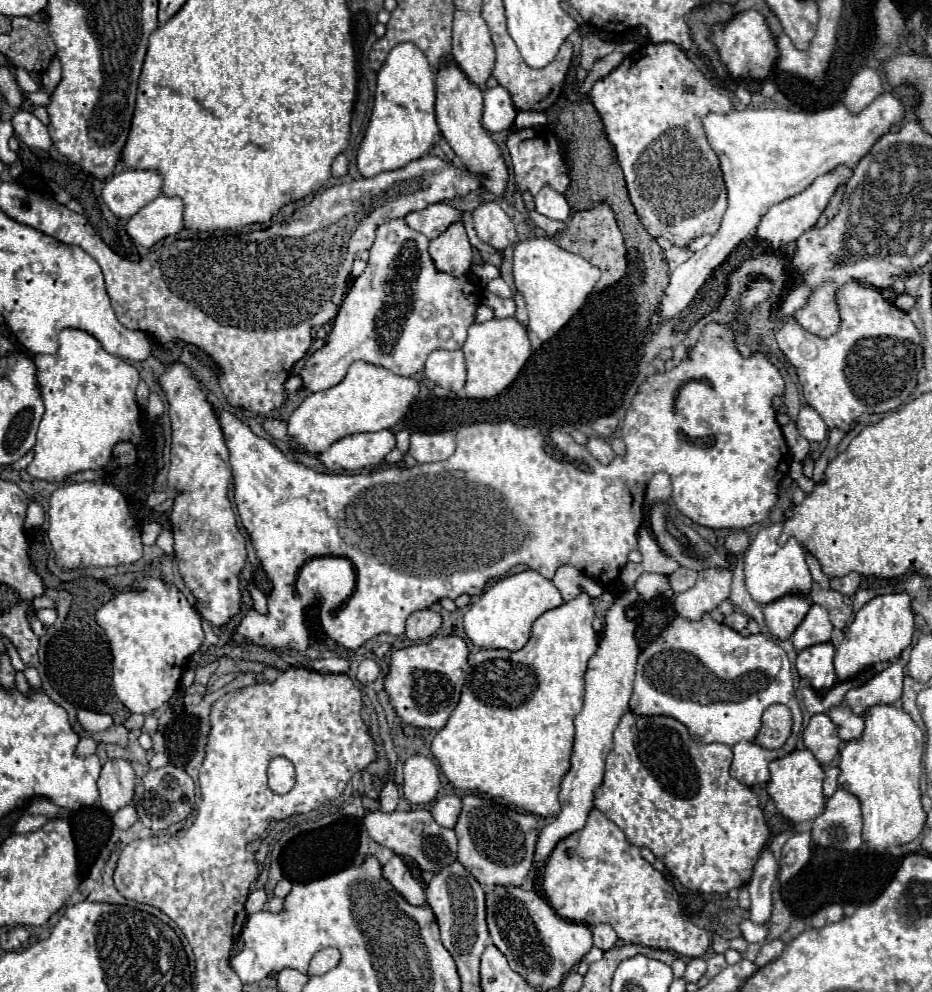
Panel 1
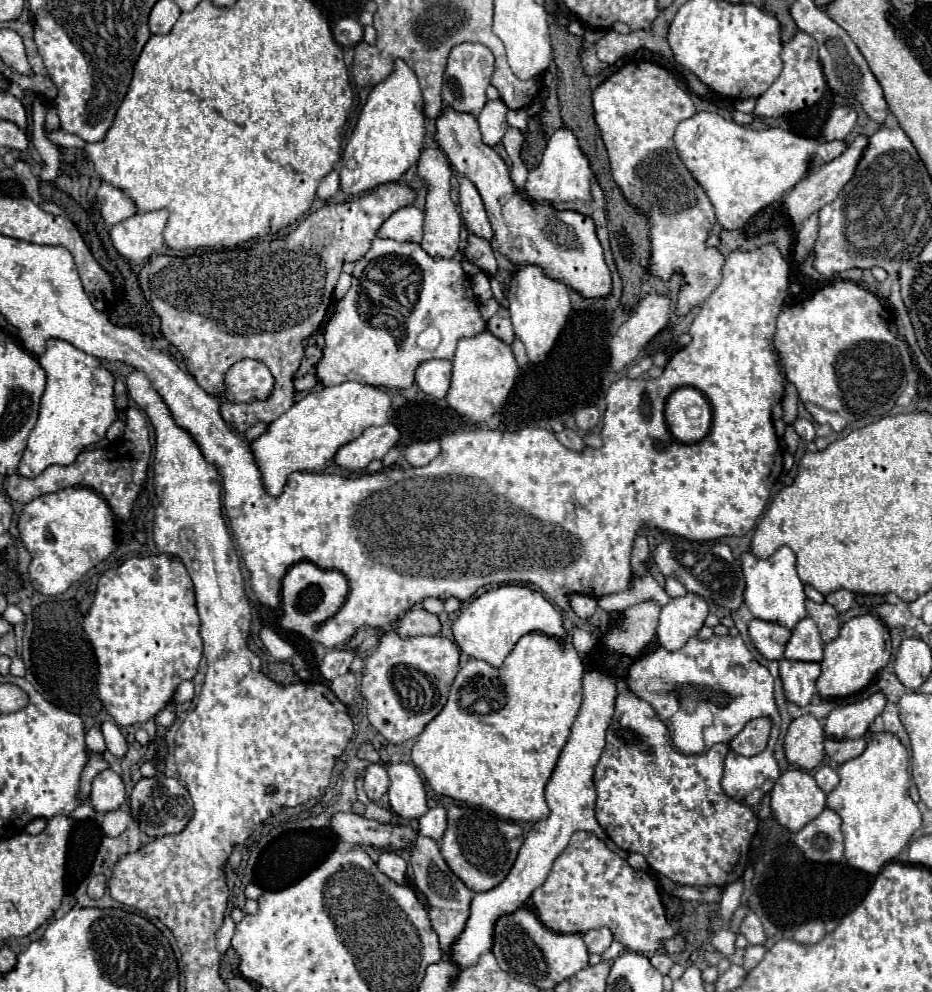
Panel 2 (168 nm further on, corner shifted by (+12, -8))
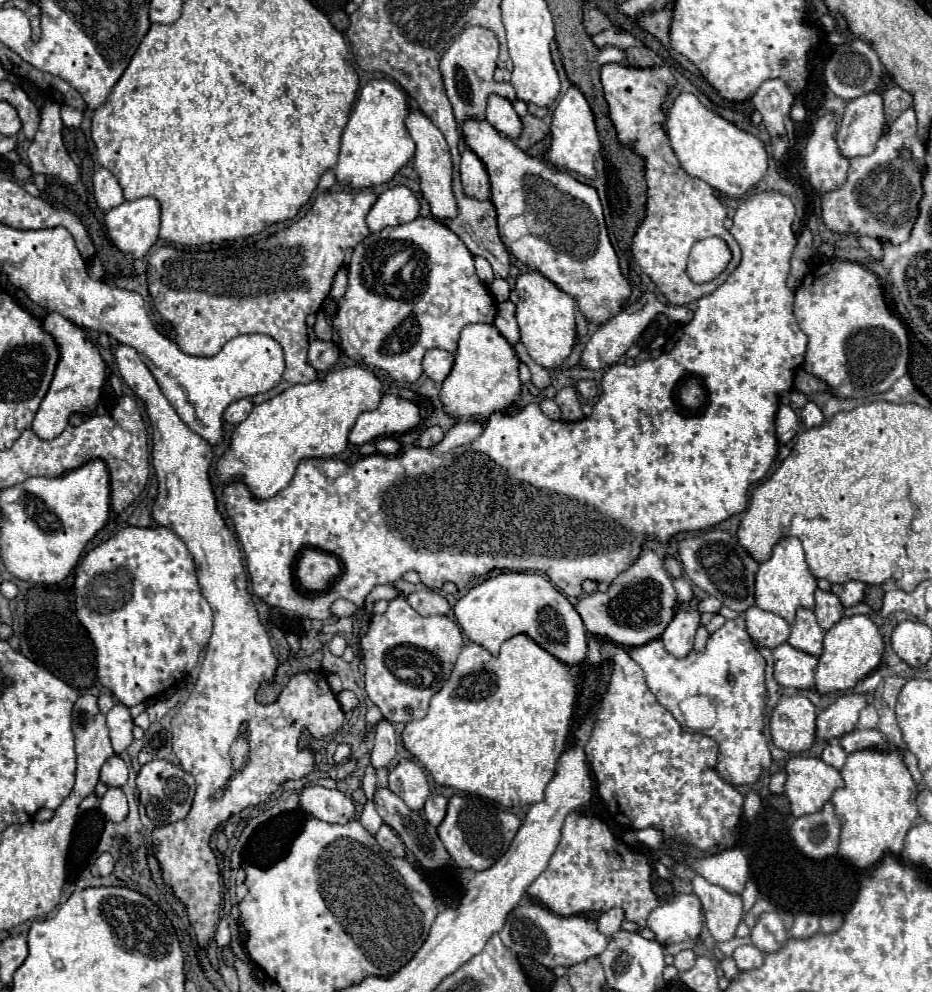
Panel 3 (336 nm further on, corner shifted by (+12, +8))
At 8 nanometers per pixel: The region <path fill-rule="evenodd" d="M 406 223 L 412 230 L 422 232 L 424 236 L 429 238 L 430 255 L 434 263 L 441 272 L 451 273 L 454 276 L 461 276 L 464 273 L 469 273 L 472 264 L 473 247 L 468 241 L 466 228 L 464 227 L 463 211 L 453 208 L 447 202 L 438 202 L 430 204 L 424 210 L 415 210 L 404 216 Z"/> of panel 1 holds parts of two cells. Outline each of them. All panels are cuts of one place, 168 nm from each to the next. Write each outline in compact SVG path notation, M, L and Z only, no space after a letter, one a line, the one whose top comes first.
M438 202L430 204L424 210L415 210L404 216L406 223L412 230L422 232L429 240L440 236L441 232L445 232L448 225L461 221L463 219L463 211L453 208L447 202Z
M461 220L448 225L440 236L429 240L428 251L441 272L454 276L469 273L473 266L473 247L466 233L464 222Z

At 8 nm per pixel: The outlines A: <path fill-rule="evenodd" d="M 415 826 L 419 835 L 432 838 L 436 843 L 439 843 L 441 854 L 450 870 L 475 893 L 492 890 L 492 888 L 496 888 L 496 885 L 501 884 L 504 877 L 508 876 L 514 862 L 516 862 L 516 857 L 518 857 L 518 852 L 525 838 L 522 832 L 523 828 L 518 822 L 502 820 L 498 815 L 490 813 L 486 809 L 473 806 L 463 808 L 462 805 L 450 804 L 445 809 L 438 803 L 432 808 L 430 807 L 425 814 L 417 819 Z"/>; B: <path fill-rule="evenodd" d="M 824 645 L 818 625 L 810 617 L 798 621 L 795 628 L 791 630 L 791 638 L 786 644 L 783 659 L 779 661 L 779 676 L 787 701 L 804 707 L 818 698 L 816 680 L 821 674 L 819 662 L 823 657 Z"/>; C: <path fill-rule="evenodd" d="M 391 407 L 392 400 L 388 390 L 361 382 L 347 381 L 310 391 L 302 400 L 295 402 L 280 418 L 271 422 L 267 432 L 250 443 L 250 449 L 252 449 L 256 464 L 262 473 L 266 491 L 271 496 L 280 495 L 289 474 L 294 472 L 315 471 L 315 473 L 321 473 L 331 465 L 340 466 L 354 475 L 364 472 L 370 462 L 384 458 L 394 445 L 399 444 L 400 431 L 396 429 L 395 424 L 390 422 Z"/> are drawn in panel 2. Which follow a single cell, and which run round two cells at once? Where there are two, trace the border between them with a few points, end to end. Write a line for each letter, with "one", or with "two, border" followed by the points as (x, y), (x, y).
A: two, border (447, 809), (446, 826), (439, 843)
B: two, border (783, 658), (816, 661), (818, 663)
C: two, border (389, 422), (384, 425), (371, 425), (358, 437), (344, 443), (332, 456), (333, 464)

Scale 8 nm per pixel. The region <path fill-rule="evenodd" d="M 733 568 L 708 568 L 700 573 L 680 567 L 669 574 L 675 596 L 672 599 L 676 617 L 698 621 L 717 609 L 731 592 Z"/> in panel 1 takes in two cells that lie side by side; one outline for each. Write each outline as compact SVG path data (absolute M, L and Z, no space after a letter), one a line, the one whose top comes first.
M680 567L676 569L675 572L672 572L672 574L669 574L669 581L674 593L687 592L688 589L696 584L698 574L698 572L686 567Z
M708 568L700 572L692 588L673 597L671 605L676 617L698 621L717 609L730 596L733 573L733 568Z

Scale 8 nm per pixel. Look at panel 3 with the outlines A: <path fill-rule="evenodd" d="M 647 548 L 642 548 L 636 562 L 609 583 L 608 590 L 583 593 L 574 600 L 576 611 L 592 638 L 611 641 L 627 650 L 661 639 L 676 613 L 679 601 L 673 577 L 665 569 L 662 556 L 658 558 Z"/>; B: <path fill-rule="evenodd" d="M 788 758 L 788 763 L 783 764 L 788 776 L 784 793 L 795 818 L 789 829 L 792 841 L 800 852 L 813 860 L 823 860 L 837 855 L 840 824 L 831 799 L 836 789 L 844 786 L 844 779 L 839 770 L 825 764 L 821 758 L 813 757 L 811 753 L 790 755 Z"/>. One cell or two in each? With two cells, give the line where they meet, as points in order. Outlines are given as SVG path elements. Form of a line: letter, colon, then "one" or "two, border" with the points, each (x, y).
A: one
B: two, border (830, 801), (819, 811), (799, 815), (795, 818)

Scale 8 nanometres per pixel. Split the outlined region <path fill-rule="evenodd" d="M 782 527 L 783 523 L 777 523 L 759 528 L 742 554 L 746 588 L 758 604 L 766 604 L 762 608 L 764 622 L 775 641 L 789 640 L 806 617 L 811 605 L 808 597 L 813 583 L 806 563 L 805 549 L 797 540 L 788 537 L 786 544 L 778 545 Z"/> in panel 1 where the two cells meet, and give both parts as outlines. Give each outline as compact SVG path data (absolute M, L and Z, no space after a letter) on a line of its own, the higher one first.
M777 523L759 528L745 553L742 554L745 585L750 596L758 604L770 604L774 600L793 594L809 597L813 579L806 563L805 549L793 537L788 537L786 544L778 545L782 527L783 523Z
M801 594L784 596L762 608L764 622L775 641L789 640L810 608L810 601Z

